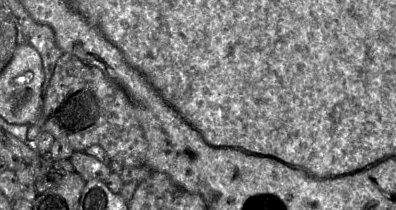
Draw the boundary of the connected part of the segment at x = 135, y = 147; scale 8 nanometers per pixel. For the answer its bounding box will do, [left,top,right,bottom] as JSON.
[27,53,148,166]

